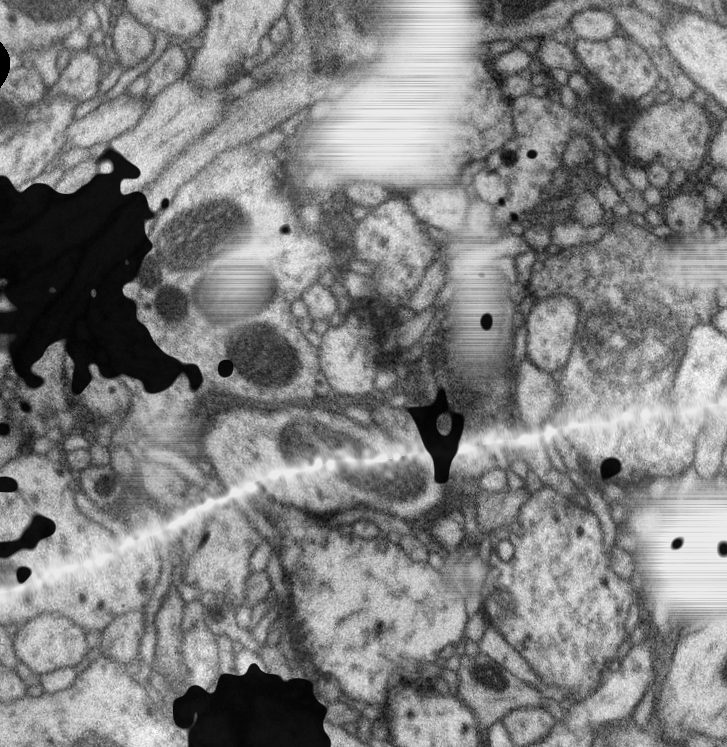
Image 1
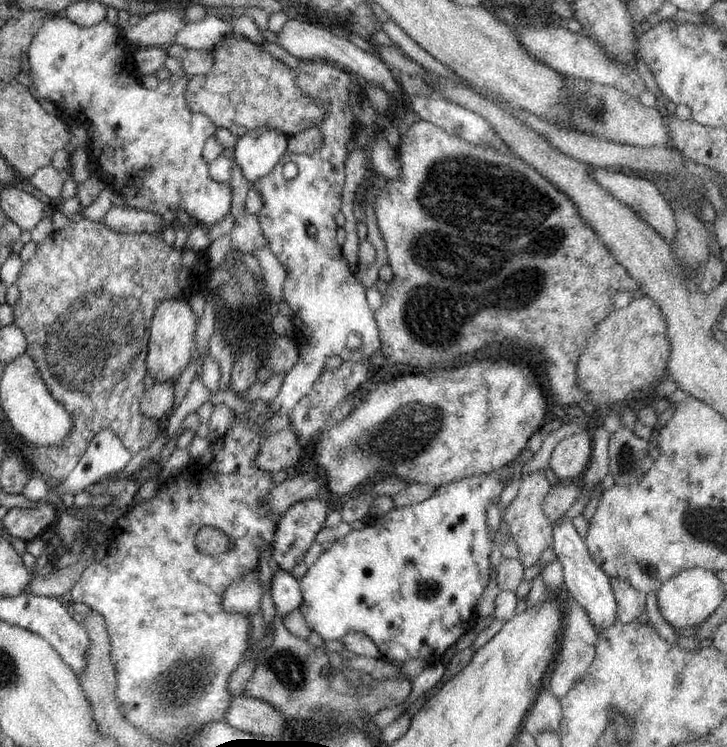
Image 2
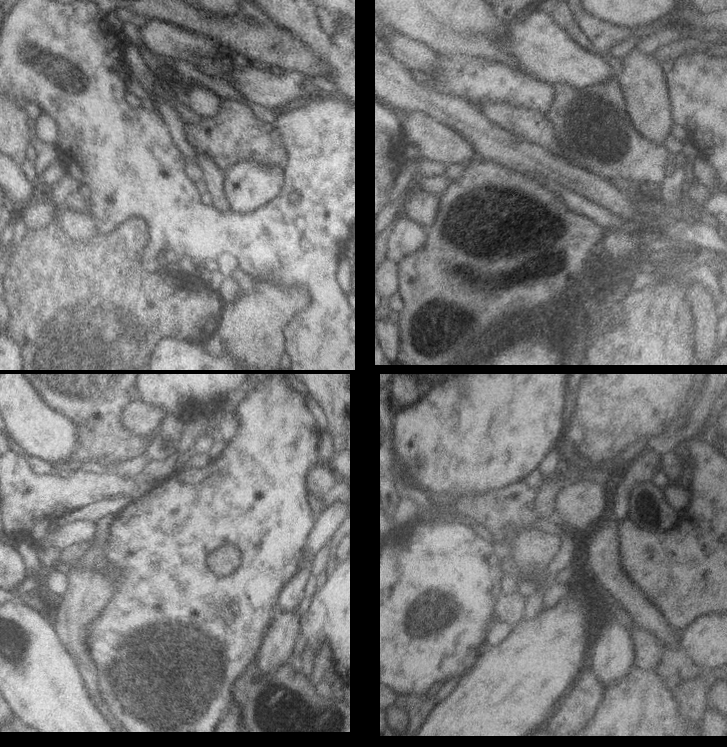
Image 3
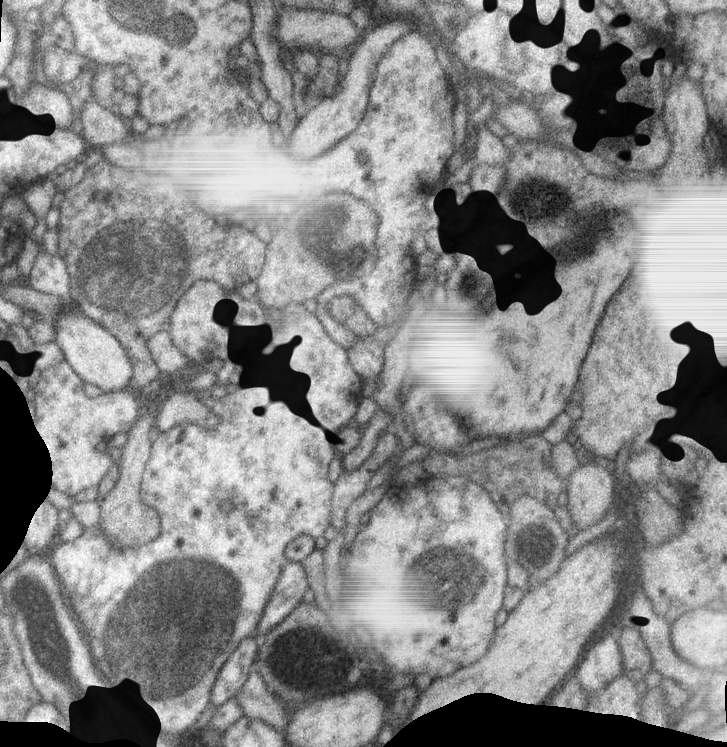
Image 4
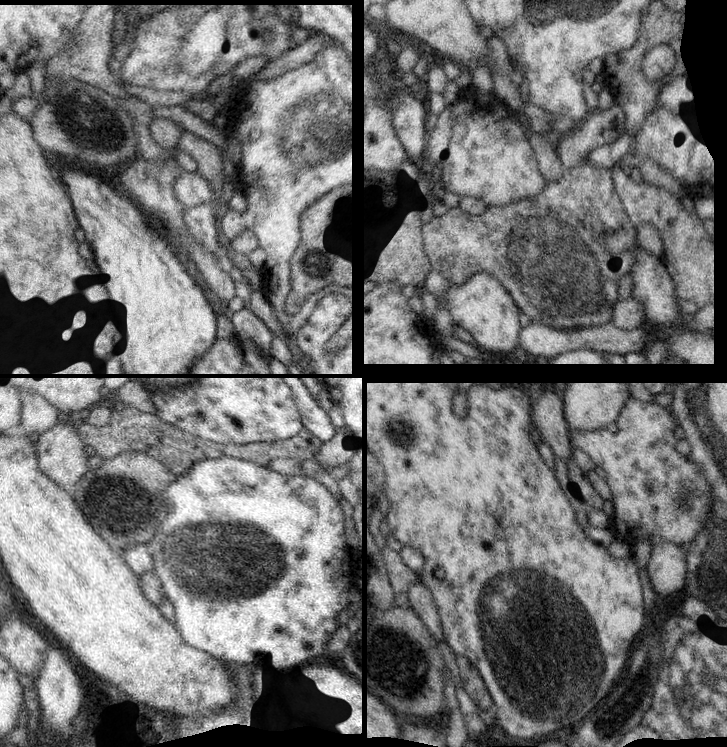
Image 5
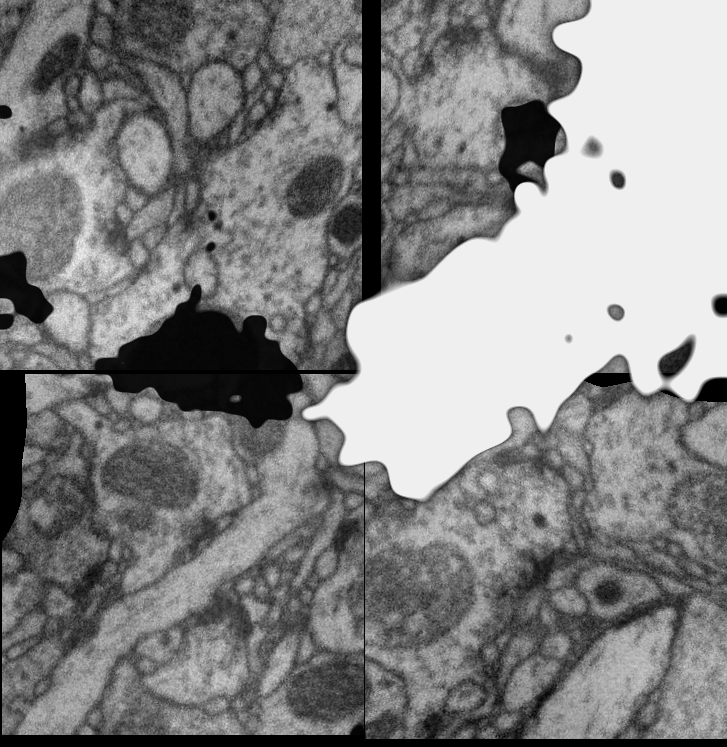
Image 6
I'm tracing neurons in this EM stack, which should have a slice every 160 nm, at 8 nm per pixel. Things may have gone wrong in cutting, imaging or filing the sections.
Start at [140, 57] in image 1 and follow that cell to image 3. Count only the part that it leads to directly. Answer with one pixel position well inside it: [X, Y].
[641, 82]

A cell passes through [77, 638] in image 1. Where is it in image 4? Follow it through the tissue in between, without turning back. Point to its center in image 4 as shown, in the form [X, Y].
[707, 639]

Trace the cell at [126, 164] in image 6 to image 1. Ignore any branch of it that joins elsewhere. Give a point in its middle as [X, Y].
[709, 361]

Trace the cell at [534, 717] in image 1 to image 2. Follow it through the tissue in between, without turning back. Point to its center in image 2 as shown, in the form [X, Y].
[251, 717]

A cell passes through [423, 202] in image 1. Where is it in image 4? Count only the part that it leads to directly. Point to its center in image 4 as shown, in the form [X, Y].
[315, 132]

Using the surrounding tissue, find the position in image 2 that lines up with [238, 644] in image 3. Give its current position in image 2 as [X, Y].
[251, 622]

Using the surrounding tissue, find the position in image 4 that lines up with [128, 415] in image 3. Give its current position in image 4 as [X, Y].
[165, 344]

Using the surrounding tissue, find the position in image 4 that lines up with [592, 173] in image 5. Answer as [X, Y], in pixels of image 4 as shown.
[114, 169]

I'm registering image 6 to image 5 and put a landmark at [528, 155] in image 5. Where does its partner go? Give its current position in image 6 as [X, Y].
[169, 642]

